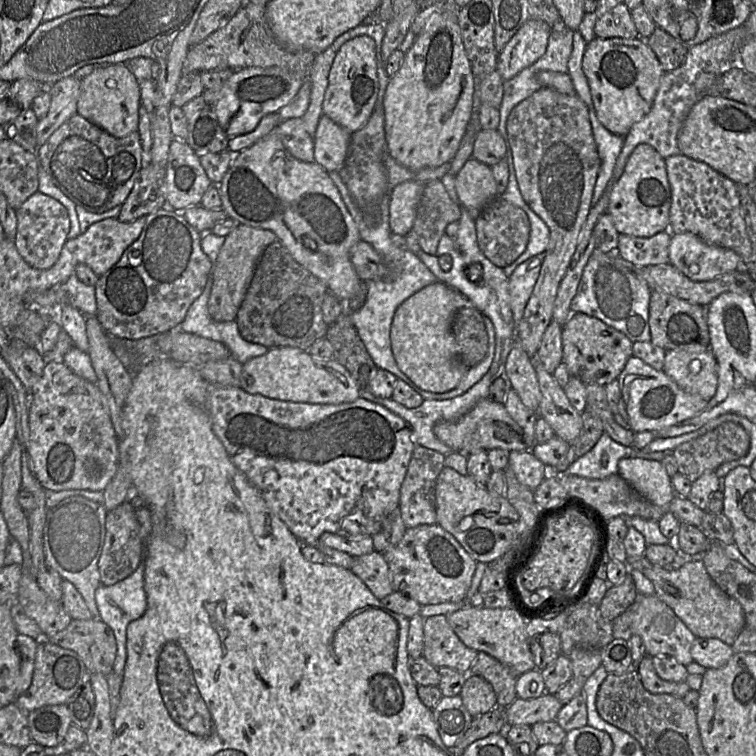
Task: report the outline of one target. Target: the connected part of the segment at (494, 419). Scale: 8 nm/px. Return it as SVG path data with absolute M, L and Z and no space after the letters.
M487 399L479 401L468 413L455 421L438 422L433 432L453 452L467 456L481 450L531 451L533 447L526 443L523 429L511 418L504 405Z

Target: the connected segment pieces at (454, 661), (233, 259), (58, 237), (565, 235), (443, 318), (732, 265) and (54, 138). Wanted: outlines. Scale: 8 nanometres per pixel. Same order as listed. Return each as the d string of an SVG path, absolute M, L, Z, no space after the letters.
M445 615L425 618L422 657L435 668L448 667L468 674L478 652L467 647L456 635Z
M238 224L226 237L211 271L212 288L208 312L218 322L235 321L252 280L256 265L267 246L277 241L274 232Z
M37 191L16 209L16 216L17 230L13 240L20 256L33 268L51 268L68 240L71 224L67 209L56 199Z
M542 88L510 112L506 129L521 195L550 232L538 279L523 317L515 326L514 345L519 345L532 357L552 322L559 285L570 265L578 235L592 207L601 161L592 133L588 107L576 94L565 95L554 89Z
M436 282L416 292L396 309L390 328L390 343L399 368L420 389L445 393L454 389L469 370L457 356L452 323L457 311L472 304L461 293L443 282Z
M690 232L672 235L669 264L696 282L714 280L723 274L744 270L737 253L708 244Z
M76 114L64 122L35 153L40 166L76 206L89 213L100 214L117 206L121 207L126 201L142 169L142 151L137 132L123 138L115 138Z

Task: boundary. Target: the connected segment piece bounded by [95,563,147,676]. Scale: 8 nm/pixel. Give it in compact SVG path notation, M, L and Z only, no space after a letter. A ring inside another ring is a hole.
M144 564L125 579L111 585L99 586L95 591L95 602L99 611L99 618L113 631L117 642L117 653L112 671L118 676L123 676L127 658L126 629L128 624L141 617L147 608L147 598L144 590Z

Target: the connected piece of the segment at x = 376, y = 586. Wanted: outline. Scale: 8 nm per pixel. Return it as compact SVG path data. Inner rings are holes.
M373 550L353 559L350 570L362 580L379 600L393 592L388 564L383 553Z

